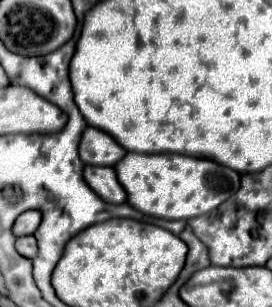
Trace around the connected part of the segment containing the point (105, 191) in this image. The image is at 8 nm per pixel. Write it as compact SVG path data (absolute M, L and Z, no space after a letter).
M86 165L84 167L84 179L92 187L92 191L102 197L106 203L126 203L126 193L124 187L120 185L114 167L96 167L96 165Z

